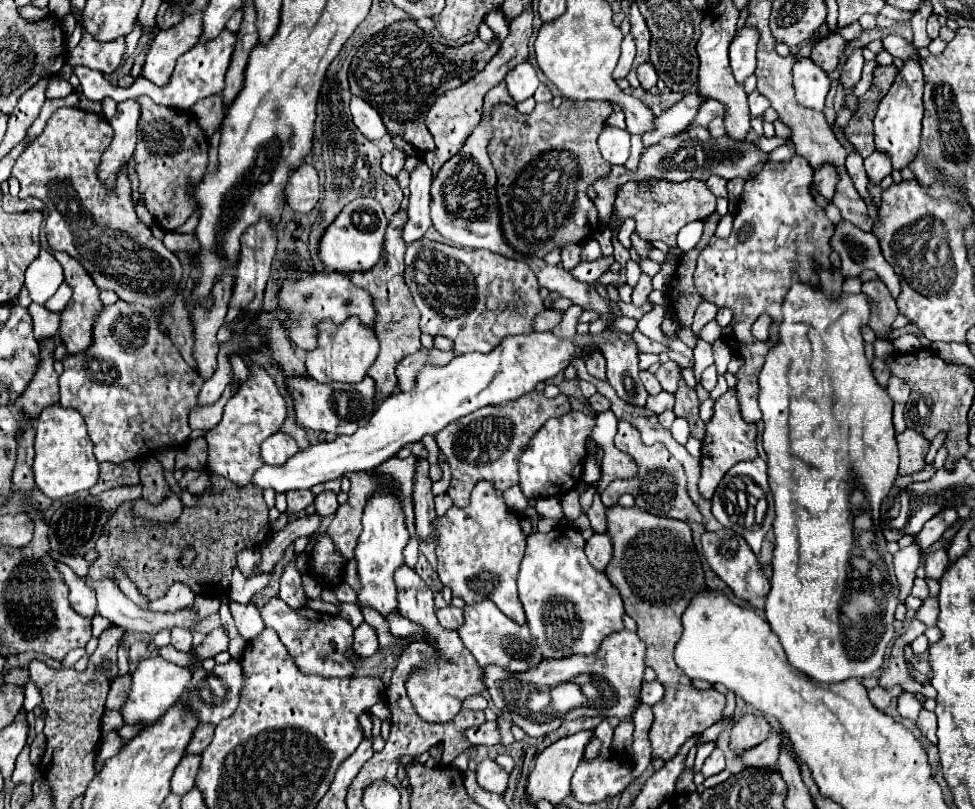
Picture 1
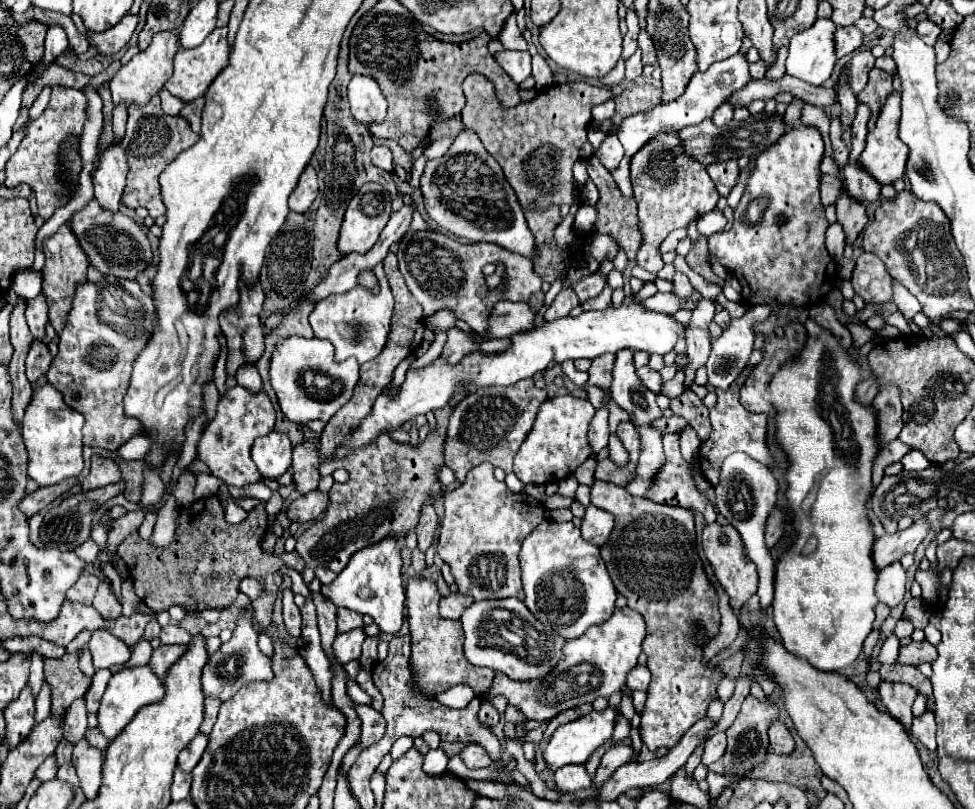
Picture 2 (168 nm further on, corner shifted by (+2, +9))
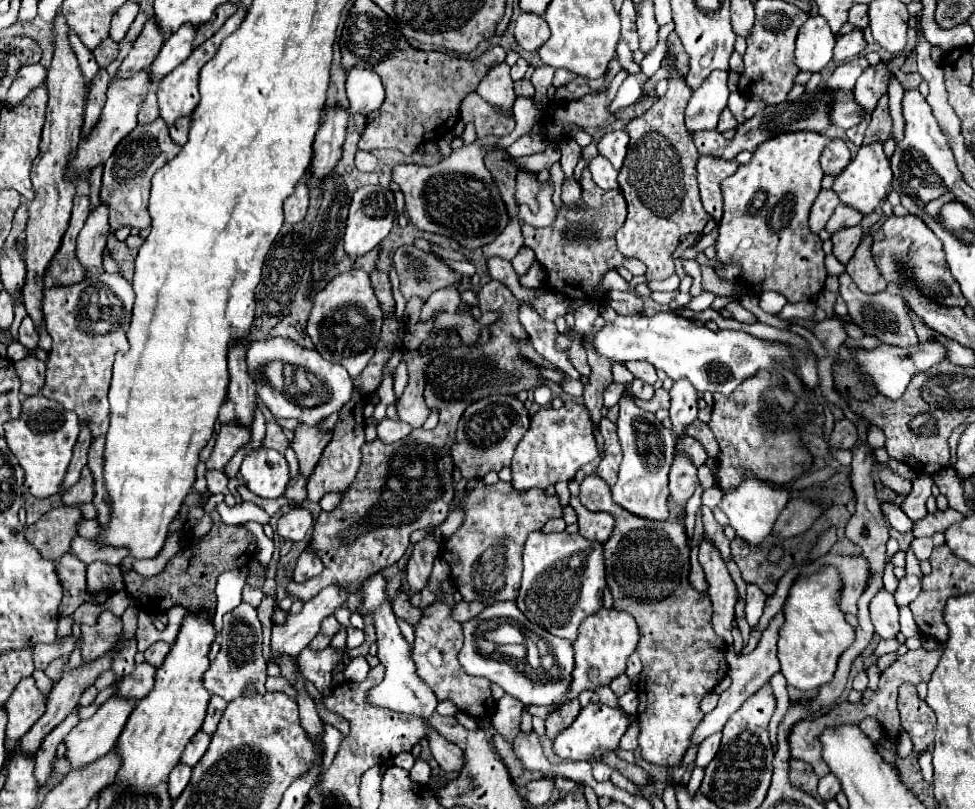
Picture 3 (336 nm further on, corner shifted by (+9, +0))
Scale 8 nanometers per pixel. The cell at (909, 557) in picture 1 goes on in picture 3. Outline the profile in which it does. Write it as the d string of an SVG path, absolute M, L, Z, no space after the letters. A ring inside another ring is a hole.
M883 590L875 600L871 600L871 620L875 626L875 632L881 638L895 638L899 634L899 612L893 596Z

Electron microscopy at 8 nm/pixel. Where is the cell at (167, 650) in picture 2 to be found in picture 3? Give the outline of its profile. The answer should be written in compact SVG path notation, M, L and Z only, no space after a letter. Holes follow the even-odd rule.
M147 662L137 664L129 676L123 676L115 684L113 694L131 702L139 702L153 690L153 678L155 678L155 668L151 668L151 664Z

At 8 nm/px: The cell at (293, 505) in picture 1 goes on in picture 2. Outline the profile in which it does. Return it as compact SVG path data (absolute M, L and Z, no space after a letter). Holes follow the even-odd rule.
M308 441L294 449L292 475L294 475L294 489L300 495L306 495L318 487L318 479L320 479L318 465L320 465L318 441Z

